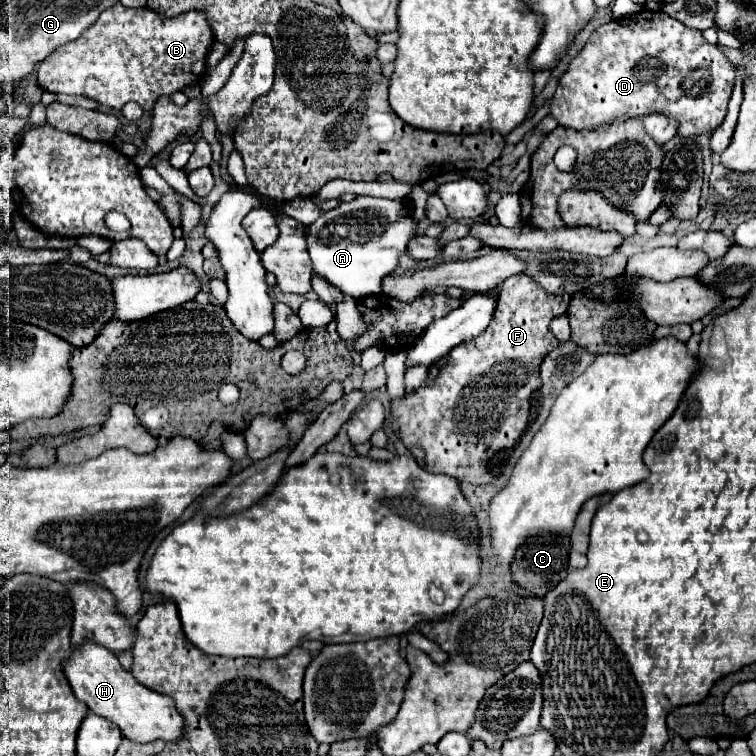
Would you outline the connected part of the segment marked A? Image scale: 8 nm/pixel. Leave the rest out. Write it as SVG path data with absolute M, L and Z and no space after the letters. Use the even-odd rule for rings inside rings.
M356 195L350 203L340 203L336 209L320 215L312 225L308 225L308 249L312 259L312 269L338 287L342 293L348 293L356 299L366 295L380 293L380 281L384 275L390 275L398 267L400 255L408 253L408 243L416 231L416 219L412 219L412 209L406 215L406 199L390 201L368 195ZM368 213L380 213L388 219L382 235L370 233L370 225L360 221Z

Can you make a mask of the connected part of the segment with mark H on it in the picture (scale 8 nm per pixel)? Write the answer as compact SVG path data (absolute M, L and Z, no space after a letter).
M84 643L82 647L72 649L72 657L64 663L64 673L76 699L86 703L94 715L116 723L126 739L132 739L134 743L152 743L156 739L178 741L182 737L184 719L176 711L172 699L140 685L128 671L122 669L112 651L96 643Z

